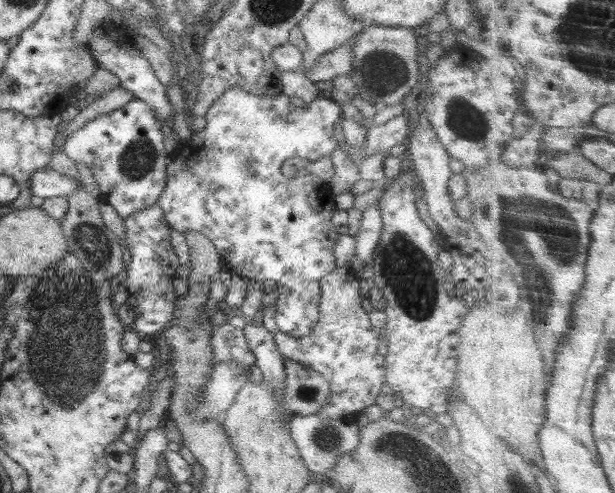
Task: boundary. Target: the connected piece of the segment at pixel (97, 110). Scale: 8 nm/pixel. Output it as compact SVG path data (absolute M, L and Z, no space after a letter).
M115 88L100 98L89 102L77 116L67 123L67 127L63 131L58 131L58 135L54 139L55 151L62 151L62 145L66 142L66 139L78 132L78 130L85 126L87 122L99 118L104 114L110 113L114 109L119 109L124 105L127 105L133 98L135 98L130 91L125 88Z

